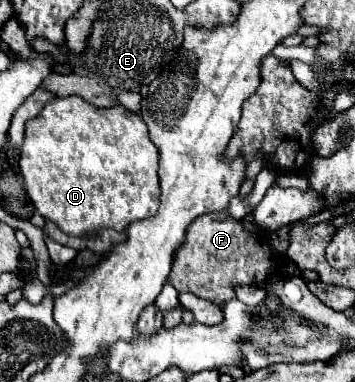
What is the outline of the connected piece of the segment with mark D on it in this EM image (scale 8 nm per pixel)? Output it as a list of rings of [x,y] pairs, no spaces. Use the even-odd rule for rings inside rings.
[[[67,96],[67,98],[53,98],[51,102],[45,104],[45,110],[41,110],[41,114],[35,118],[35,122],[29,122],[27,132],[25,132],[25,142],[21,146],[21,158],[19,158],[19,168],[25,180],[25,190],[27,196],[31,198],[33,206],[37,208],[37,212],[55,222],[65,234],[69,236],[77,236],[77,238],[85,238],[85,240],[93,240],[101,228],[113,228],[117,232],[123,232],[131,222],[141,220],[141,218],[149,218],[151,214],[157,212],[157,200],[159,200],[159,178],[157,178],[157,148],[153,146],[153,142],[149,140],[149,132],[145,122],[139,118],[139,114],[133,114],[129,110],[125,110],[123,106],[113,106],[113,108],[97,108],[89,102],[85,102],[79,96]]]

